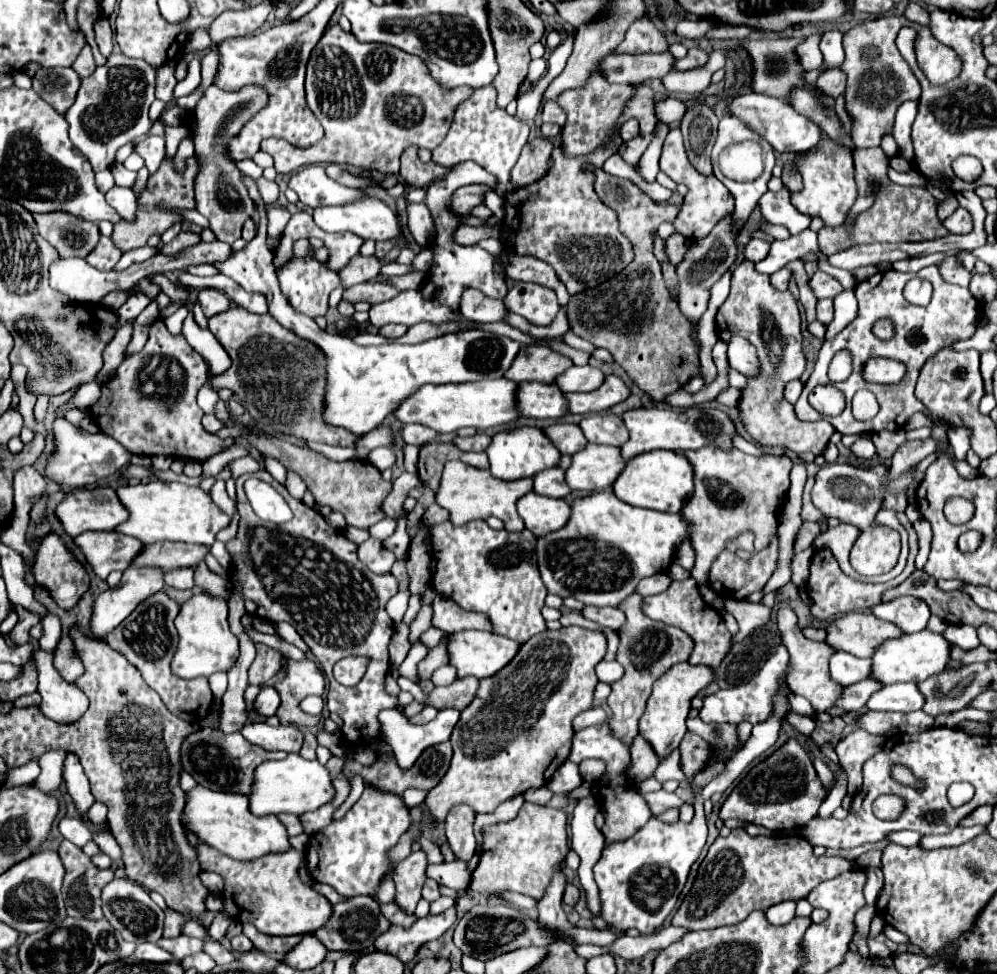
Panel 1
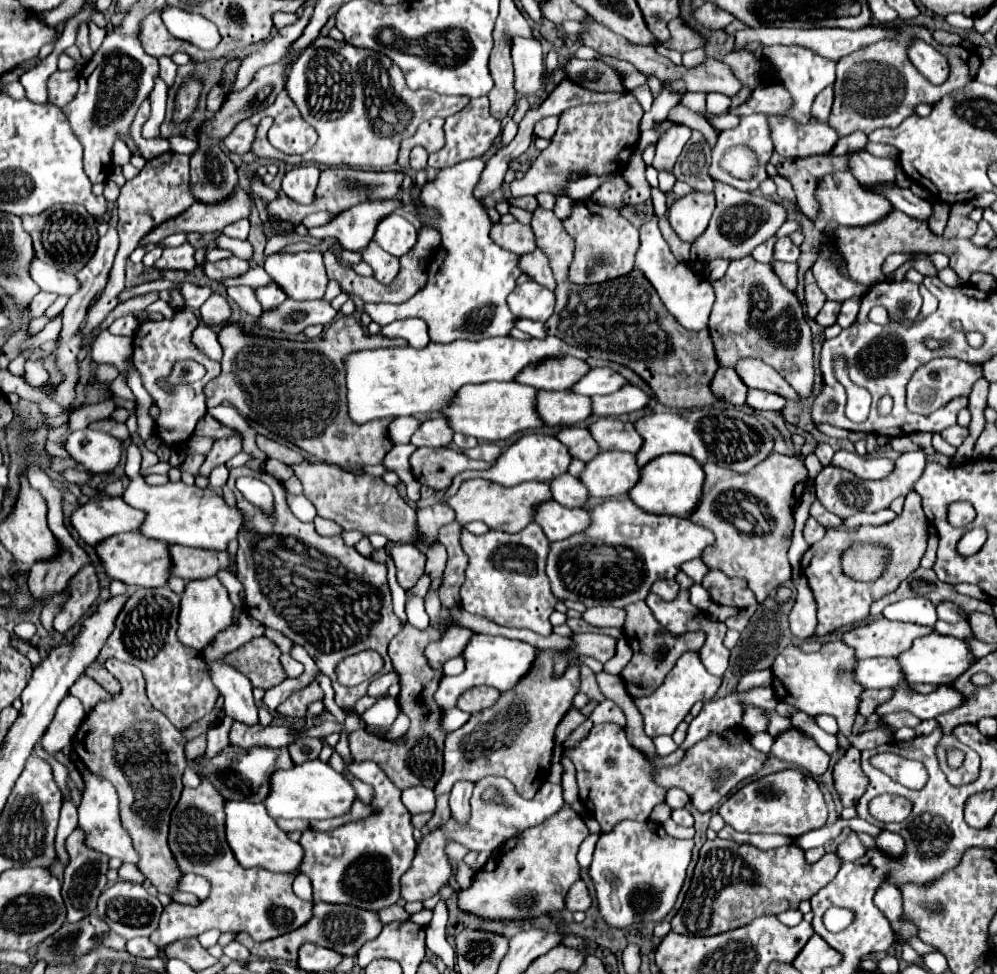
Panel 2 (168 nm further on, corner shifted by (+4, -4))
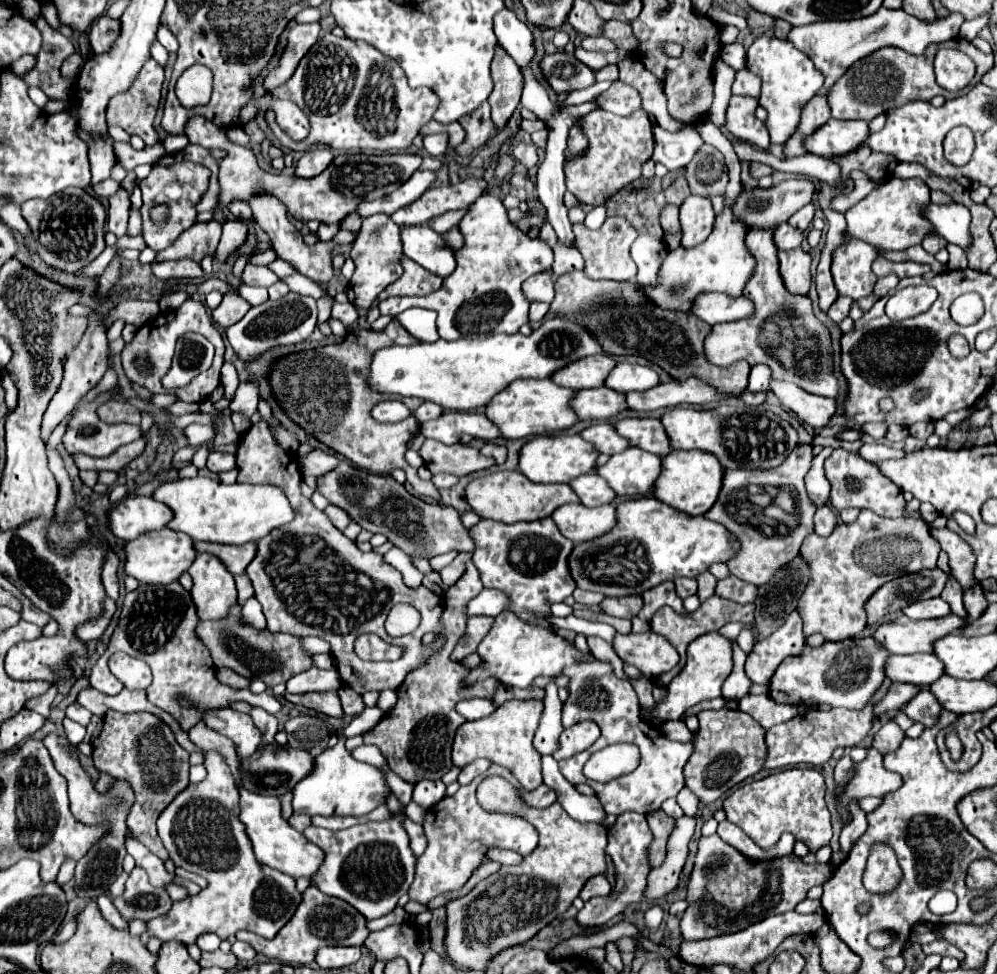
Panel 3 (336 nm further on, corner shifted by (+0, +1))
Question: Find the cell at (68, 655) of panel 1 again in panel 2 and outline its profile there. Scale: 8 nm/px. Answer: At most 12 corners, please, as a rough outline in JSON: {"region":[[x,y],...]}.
{"region":[[80,676],[70,694],[90,712],[100,700],[112,696],[88,676]]}

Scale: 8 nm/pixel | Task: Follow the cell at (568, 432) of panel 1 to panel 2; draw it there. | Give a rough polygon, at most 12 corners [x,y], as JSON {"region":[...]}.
{"region":[[562,426],[556,438],[572,458],[592,460],[600,448],[580,426]]}

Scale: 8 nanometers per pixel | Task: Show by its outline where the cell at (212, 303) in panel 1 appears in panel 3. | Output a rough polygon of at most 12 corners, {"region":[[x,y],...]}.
{"region":[[226,295],[212,311],[220,327],[238,323],[250,309],[240,295]]}

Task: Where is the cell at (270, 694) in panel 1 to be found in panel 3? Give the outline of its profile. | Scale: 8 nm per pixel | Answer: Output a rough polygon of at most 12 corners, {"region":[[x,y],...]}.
{"region":[[312,667],[286,683],[288,693],[338,691],[336,669]]}

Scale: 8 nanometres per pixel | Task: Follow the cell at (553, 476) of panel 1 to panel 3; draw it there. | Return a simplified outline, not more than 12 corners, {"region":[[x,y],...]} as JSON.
{"region":[[596,473],[570,483],[586,507],[612,503],[616,493]]}

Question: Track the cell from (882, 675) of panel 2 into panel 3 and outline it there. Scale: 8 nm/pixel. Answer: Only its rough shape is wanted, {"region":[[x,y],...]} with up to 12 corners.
{"region":[[890,655],[886,677],[932,685],[944,675],[936,655]]}

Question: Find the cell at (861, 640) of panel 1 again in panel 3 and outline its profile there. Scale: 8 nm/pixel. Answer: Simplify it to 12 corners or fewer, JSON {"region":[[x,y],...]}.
{"region":[[954,613],[936,621],[902,615],[874,639],[894,655],[932,653],[938,637],[966,623]]}

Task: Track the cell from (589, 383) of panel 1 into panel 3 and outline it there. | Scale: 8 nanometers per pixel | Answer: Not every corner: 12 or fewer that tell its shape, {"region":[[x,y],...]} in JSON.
{"region":[[618,363],[606,379],[614,391],[646,391],[660,383],[654,369]]}

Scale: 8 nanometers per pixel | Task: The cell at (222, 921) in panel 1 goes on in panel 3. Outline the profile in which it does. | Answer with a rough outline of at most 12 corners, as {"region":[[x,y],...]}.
{"region":[[214,933],[200,935],[196,944],[202,951],[219,948],[221,939]]}

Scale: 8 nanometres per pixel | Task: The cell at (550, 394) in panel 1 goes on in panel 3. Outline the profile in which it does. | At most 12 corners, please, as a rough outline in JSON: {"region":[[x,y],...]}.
{"region":[[608,387],[582,389],[572,399],[580,419],[612,419],[626,395]]}

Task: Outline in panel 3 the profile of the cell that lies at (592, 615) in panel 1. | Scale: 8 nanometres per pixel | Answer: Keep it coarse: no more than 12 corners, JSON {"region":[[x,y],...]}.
{"region":[[606,597],[600,607],[614,617],[632,619],[642,597]]}

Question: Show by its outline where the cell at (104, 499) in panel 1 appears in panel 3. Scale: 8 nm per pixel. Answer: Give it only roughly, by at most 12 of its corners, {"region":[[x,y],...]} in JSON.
{"region":[[152,497],[108,509],[116,537],[164,529],[174,513]]}

